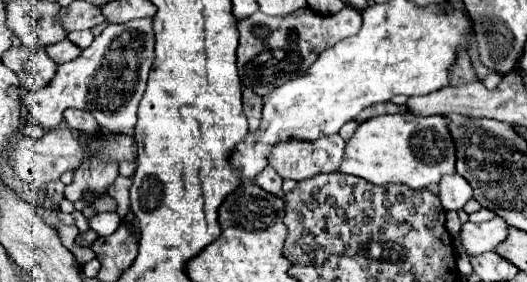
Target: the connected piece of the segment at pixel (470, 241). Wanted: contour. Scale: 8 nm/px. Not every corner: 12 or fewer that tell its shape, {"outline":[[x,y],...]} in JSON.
{"outline":[[501,216],[481,224],[465,222],[457,240],[477,256],[507,238]]}

